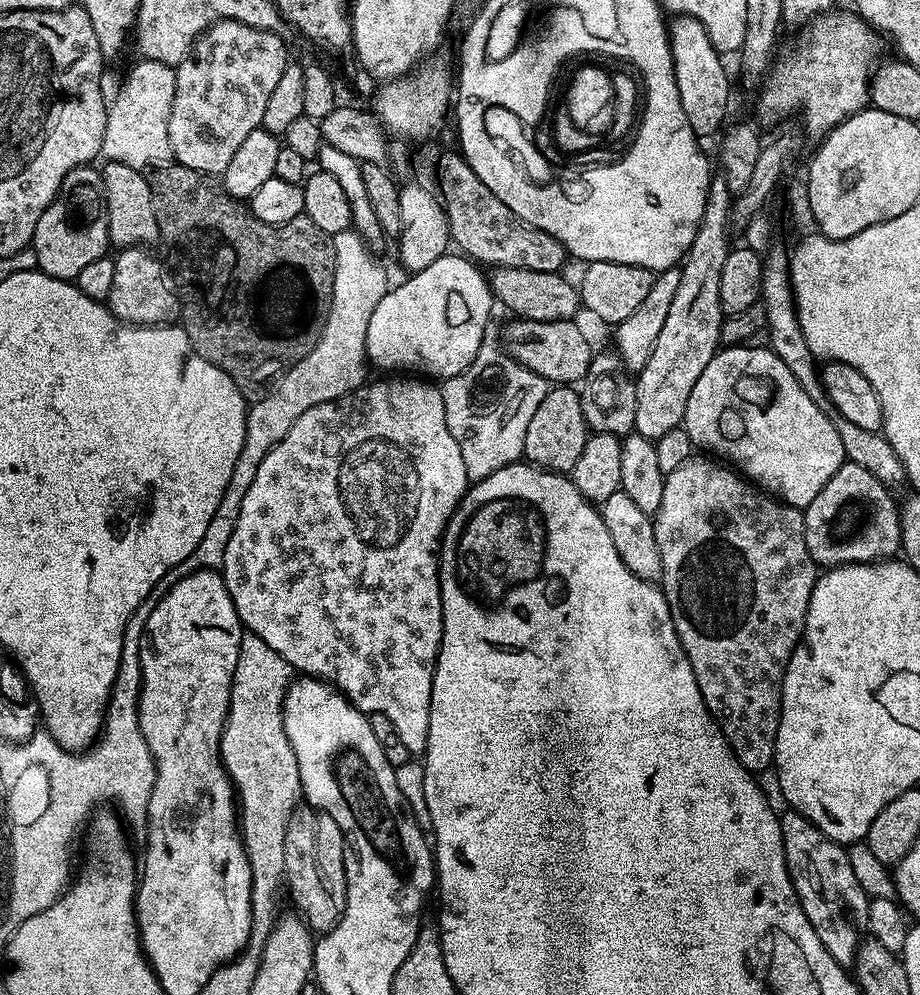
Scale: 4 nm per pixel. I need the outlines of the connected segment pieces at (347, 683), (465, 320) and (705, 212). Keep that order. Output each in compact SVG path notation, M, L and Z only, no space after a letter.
M393 375L393 380L373 379L363 388L347 392L337 400L322 402L306 410L306 414L290 426L290 434L286 434L286 438L282 438L282 442L278 442L270 454L262 458L262 466L258 466L258 474L254 474L254 482L250 482L246 498L242 498L242 510L226 546L222 575L234 602L234 610L247 631L262 638L270 650L282 654L282 658L286 658L288 665L297 673L328 681L347 696L359 712L386 714L409 754L420 754L428 746L432 679L442 642L440 537L452 517L452 511L460 505L460 499L468 491L470 481L466 474L466 462L462 462L462 450L458 450L458 442L454 442L454 434L450 434L450 426L446 426L443 391L427 379L403 380L398 375Z
M452 252L426 266L425 270L409 275L400 286L391 287L382 301L374 308L367 327L367 354L369 361L376 367L395 371L396 367L404 366L414 370L416 374L428 378L445 380L465 372L472 364L472 359L480 351L480 342L485 339L486 332L480 324L488 320L492 312L494 297L491 283L471 259Z
M713 175L708 184L706 206L702 206L702 222L694 234L694 242L688 248L688 254L679 265L678 291L674 294L674 303L670 305L666 323L658 333L658 342L654 342L654 350L650 350L650 358L646 366L635 377L638 394L638 414L635 431L647 440L656 441L666 434L666 430L681 427L686 414L686 402L690 402L690 390L694 390L694 382L702 378L702 370L715 358L721 347L720 328L724 325L725 314L722 310L722 266L730 251L728 232L732 218L732 201L734 194L730 186L726 186L723 175Z

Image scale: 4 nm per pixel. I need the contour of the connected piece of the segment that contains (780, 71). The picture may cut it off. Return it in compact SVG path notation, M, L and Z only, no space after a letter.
M838 11L821 13L803 29L805 32L797 38L797 44L769 67L756 100L757 114L769 122L786 120L800 112L805 133L816 142L843 120L869 107L872 73L881 63L880 51L885 44L881 33L867 24L859 12Z

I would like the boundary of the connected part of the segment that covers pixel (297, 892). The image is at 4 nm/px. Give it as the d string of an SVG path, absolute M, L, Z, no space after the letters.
M298 806L286 826L284 839L286 888L292 891L292 904L313 933L323 934L340 920L346 902L344 835L334 818L311 806Z

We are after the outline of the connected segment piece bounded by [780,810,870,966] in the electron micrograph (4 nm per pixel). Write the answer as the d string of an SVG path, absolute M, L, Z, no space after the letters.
M795 810L785 811L780 816L780 829L788 873L802 910L806 918L810 918L810 926L814 926L814 934L818 934L822 946L830 950L839 964L851 965L866 932L870 898L862 886L858 886L854 870L850 870L845 845L834 843L818 830L818 826L814 826L814 822Z

